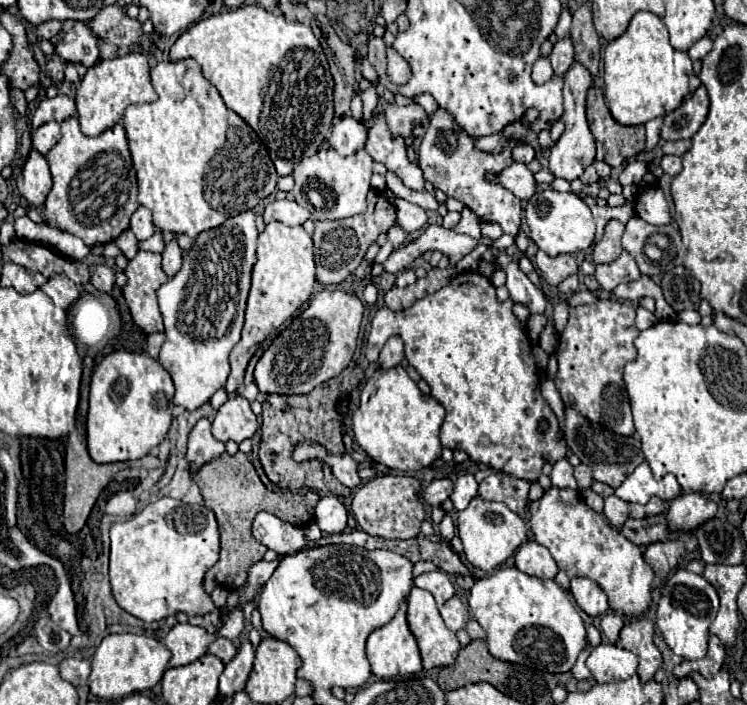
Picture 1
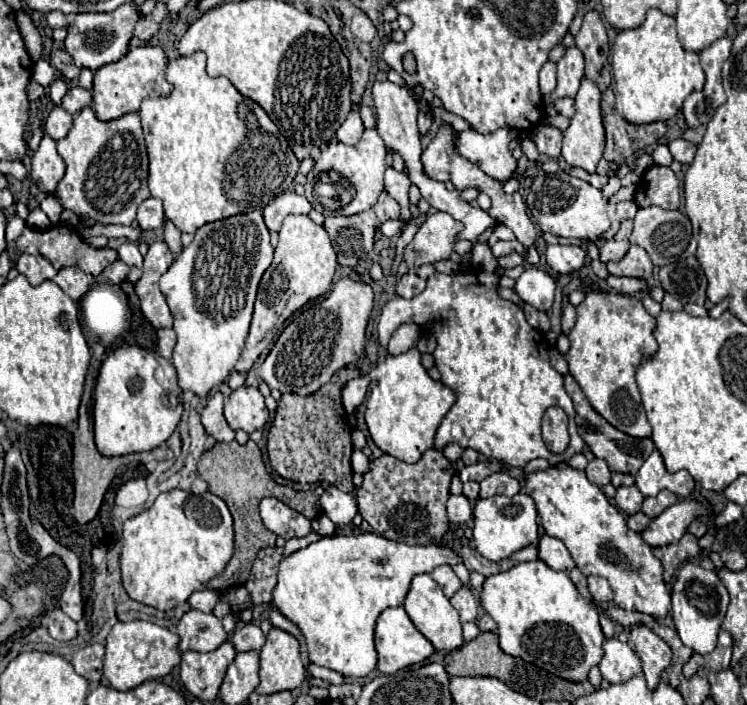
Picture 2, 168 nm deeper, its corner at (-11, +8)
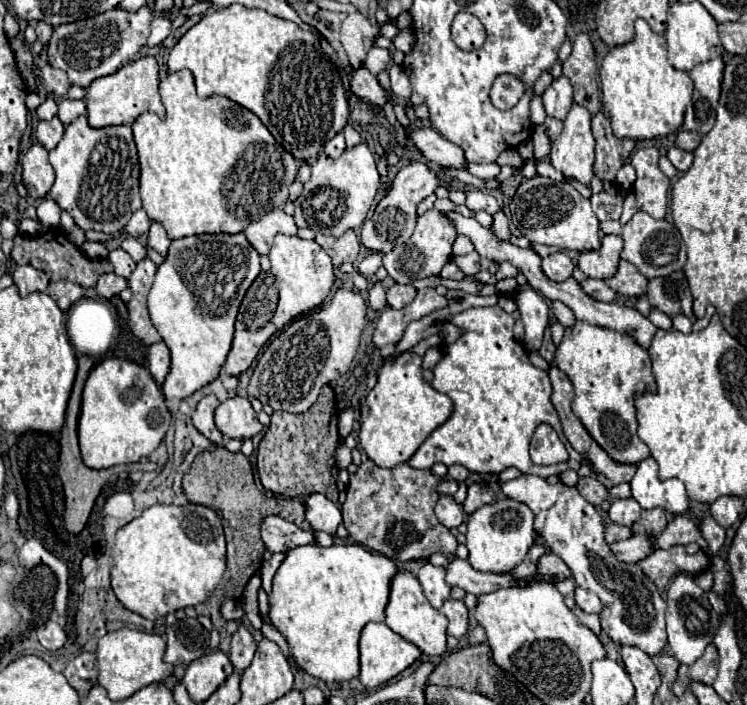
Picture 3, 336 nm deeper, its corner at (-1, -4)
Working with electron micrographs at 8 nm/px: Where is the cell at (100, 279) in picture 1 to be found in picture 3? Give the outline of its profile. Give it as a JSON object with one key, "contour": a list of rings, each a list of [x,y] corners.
{"contour":[[[102,274],[102,276],[98,278],[96,292],[98,292],[98,296],[102,296],[102,298],[112,298],[112,296],[120,294],[126,286],[128,286],[126,278],[122,278],[122,276],[118,276],[118,274]]]}

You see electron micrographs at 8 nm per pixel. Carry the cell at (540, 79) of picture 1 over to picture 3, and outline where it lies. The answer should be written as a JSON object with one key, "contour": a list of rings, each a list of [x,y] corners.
{"contour":[[[534,96],[532,102],[530,102],[530,108],[532,108],[532,122],[534,124],[542,124],[544,118],[546,118],[546,112],[544,112],[544,106],[542,106],[542,98]]]}

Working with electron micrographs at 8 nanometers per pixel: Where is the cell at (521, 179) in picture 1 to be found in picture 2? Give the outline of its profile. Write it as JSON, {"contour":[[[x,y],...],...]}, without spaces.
{"contour":[[[500,128],[494,134],[478,134],[474,130],[456,132],[456,150],[470,162],[474,162],[490,178],[506,182],[514,176],[516,160],[508,150],[508,142],[516,138],[516,130]]]}

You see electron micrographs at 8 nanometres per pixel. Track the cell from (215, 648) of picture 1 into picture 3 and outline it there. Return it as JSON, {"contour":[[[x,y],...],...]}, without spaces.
{"contour":[[[240,624],[238,630],[232,634],[232,648],[228,654],[234,670],[238,670],[238,672],[246,670],[250,666],[254,654],[256,654],[256,642],[254,642],[252,634]]]}

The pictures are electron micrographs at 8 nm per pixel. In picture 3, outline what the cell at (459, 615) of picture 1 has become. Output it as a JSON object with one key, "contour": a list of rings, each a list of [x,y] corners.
{"contour":[[[446,600],[440,612],[448,618],[448,634],[462,638],[468,632],[468,608],[462,600]]]}

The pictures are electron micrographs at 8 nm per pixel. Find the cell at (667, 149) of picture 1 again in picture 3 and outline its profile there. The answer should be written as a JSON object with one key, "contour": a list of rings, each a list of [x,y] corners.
{"contour":[[[680,130],[680,132],[678,132],[678,138],[676,138],[676,146],[682,148],[682,150],[686,150],[686,152],[692,152],[692,150],[696,150],[696,146],[700,144],[700,140],[702,140],[700,134]]]}

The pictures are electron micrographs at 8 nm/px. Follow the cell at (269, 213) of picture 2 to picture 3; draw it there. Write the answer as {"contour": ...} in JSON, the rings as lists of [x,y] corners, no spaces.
{"contour":[[[276,208],[272,212],[268,212],[266,216],[262,216],[258,222],[252,222],[244,234],[248,238],[248,242],[260,252],[260,254],[268,254],[272,248],[272,240],[278,232],[282,234],[296,234],[296,224],[294,218],[290,214],[286,214],[284,210]]]}

